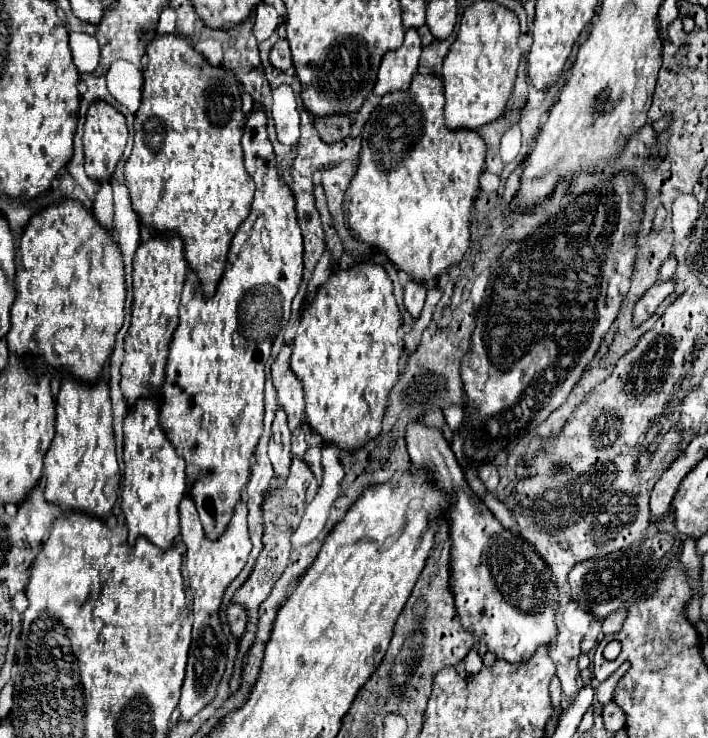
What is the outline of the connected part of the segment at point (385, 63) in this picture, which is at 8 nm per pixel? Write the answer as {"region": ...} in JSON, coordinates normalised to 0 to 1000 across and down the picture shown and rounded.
{"region":[[[581,37],[572,42],[569,61],[541,75],[527,126],[541,131],[544,126],[575,121],[581,112],[581,104],[589,96],[592,75],[595,75],[595,53],[589,47],[589,39]]]}

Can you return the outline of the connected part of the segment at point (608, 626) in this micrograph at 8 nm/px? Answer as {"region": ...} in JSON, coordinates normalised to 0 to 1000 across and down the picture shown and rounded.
{"region":[[[871,828],[871,831],[860,833],[860,836],[855,836],[852,839],[852,858],[857,860],[857,858],[874,855],[877,847],[880,847],[880,841],[883,841],[883,833],[886,833],[886,828]]]}

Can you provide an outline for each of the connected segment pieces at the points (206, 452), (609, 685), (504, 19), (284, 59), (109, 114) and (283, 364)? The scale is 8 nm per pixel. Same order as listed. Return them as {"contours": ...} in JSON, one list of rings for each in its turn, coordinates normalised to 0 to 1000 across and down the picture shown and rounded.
{"contours":[[[[357,148],[349,159],[349,167],[343,172],[343,207],[346,207],[346,229],[352,232],[352,237],[357,240],[360,251],[363,251],[363,259],[360,259],[360,272],[352,283],[352,291],[349,297],[338,305],[335,316],[329,318],[329,327],[326,327],[326,337],[323,337],[323,348],[321,348],[321,362],[318,362],[318,370],[306,386],[306,394],[304,400],[292,402],[284,392],[284,381],[278,375],[275,367],[267,367],[264,375],[261,375],[261,389],[258,389],[258,402],[256,402],[256,416],[253,416],[253,443],[247,446],[244,451],[244,462],[239,467],[239,486],[236,486],[236,500],[233,500],[233,516],[225,527],[225,557],[230,562],[230,579],[236,579],[236,589],[242,589],[242,600],[247,600],[247,606],[253,606],[253,614],[258,617],[261,627],[264,627],[264,665],[267,671],[275,676],[275,684],[278,684],[278,692],[281,692],[281,701],[284,701],[284,709],[287,709],[287,717],[292,720],[292,728],[295,730],[306,730],[326,698],[329,698],[329,687],[332,682],[340,676],[340,663],[343,657],[352,652],[352,625],[355,625],[355,617],[363,606],[363,598],[371,587],[371,527],[374,527],[374,492],[383,481],[383,465],[386,465],[386,457],[391,454],[391,449],[397,443],[403,443],[403,438],[408,435],[408,424],[411,424],[411,408],[422,392],[422,383],[425,383],[425,367],[428,367],[428,324],[425,324],[425,310],[422,310],[422,302],[419,302],[419,286],[417,286],[417,264],[405,256],[405,251],[397,248],[394,237],[391,237],[391,226],[388,226],[388,207],[386,207],[386,196],[377,186],[377,156],[371,148]]],[[[883,896],[860,920],[855,920],[852,925],[846,925],[843,928],[843,939],[840,939],[840,944],[843,944],[843,950],[849,953],[849,955],[857,955],[863,947],[866,947],[866,936],[869,936],[869,931],[871,931],[871,925],[874,925],[874,920],[886,912],[886,907],[888,907],[888,898]]],[[[671,1],[657,12],[651,23],[651,34],[645,42],[645,53],[637,61],[629,83],[626,83],[626,115],[629,115],[629,164],[637,175],[677,175],[699,164],[708,153],[713,153],[722,121],[727,115],[730,91],[736,83],[736,66],[730,61],[733,53],[733,26],[725,15],[699,1]]],[[[394,53],[388,58],[388,64],[383,66],[383,85],[386,91],[405,96],[411,91],[411,69],[408,69],[408,58],[403,53]]],[[[134,137],[126,142],[123,164],[117,175],[117,199],[120,199],[120,232],[134,245],[157,243],[165,218],[174,210],[179,194],[179,169],[174,153],[168,153],[160,142],[151,137]]],[[[400,467],[383,495],[383,514],[394,533],[394,546],[405,560],[408,579],[414,584],[431,568],[431,543],[428,543],[428,522],[408,497],[408,481],[411,470]]]]}

